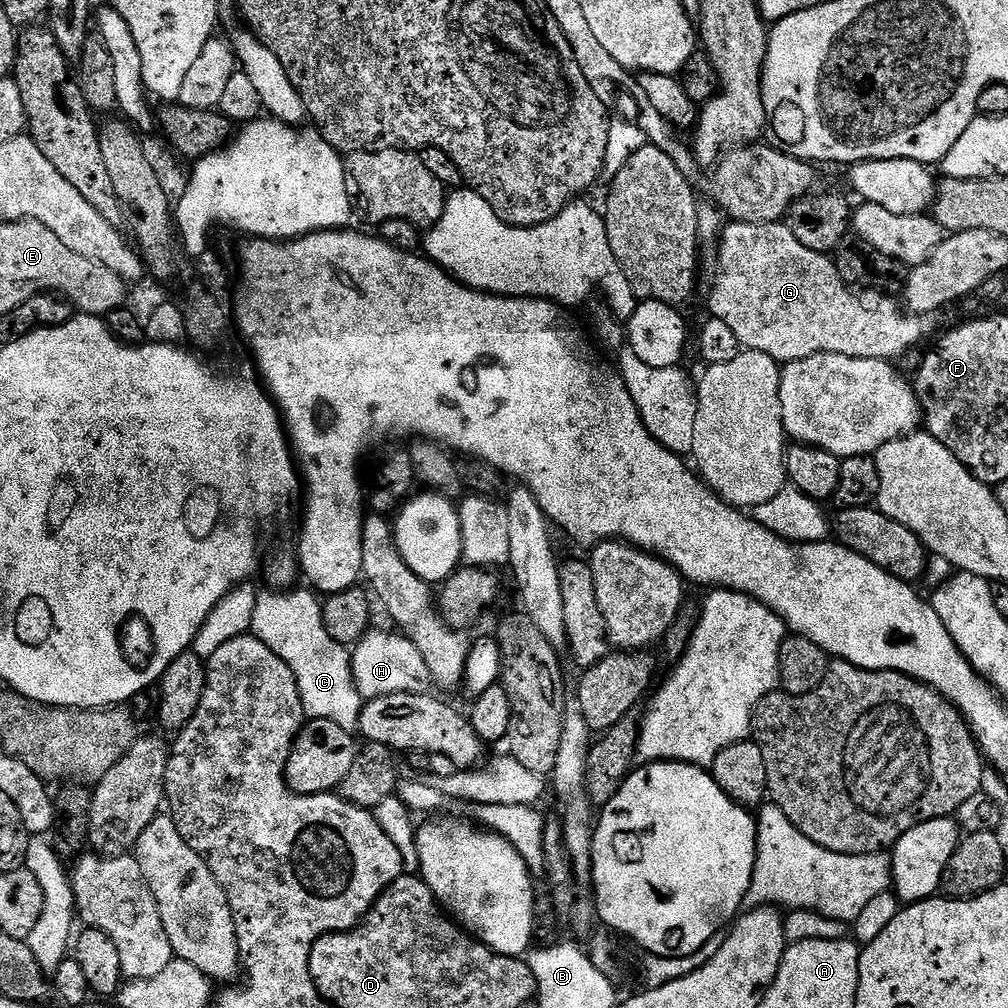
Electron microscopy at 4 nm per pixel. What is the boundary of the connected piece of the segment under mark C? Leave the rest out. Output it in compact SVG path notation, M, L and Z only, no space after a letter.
M300 587L261 591L254 602L251 635L270 646L270 650L274 650L274 654L294 670L308 720L338 722L342 730L355 733L360 726L362 697L352 677L349 649L334 642L326 631L321 597L311 587Z

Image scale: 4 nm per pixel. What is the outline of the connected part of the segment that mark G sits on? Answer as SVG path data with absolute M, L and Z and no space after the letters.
M784 222L729 223L718 241L714 267L716 285L708 296L708 308L712 311L709 313L726 322L747 351L770 354L770 358L777 362L810 358L823 352L892 362L897 359L895 356L910 351L923 336L930 335L936 328L935 315L905 311L899 299L891 300L880 292L872 292L880 290L864 290L868 292L859 296L856 290L845 284L835 263L825 253L806 250Z

